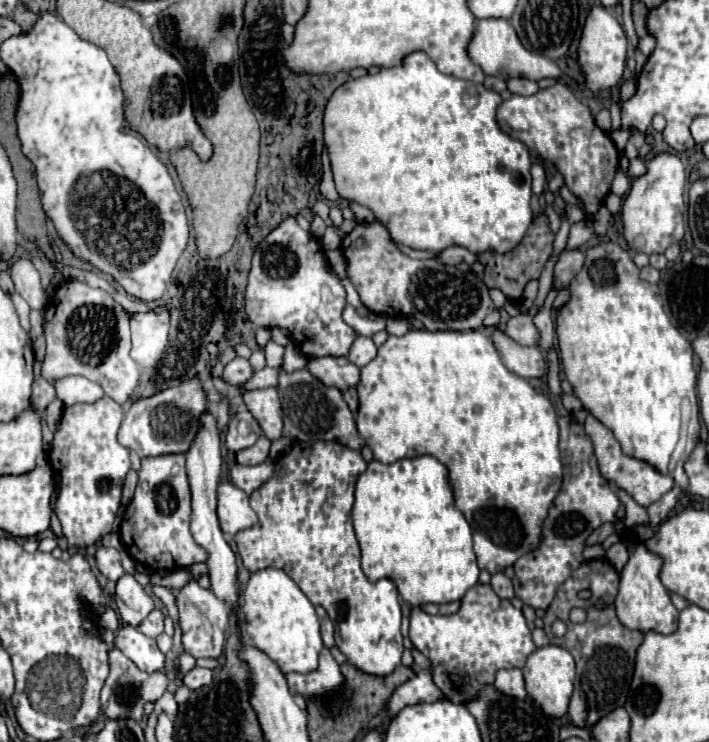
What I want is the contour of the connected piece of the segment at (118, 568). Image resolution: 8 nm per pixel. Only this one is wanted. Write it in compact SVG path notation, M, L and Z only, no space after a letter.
M98 547L96 565L98 565L100 573L110 581L118 581L120 575L126 573L120 563L120 551L116 551L112 547Z

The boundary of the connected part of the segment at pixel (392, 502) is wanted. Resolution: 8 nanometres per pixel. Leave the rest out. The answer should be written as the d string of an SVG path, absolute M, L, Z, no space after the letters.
M432 455L400 459L392 465L376 459L370 461L368 469L360 473L356 481L352 523L362 549L362 571L366 577L370 581L392 579L400 597L412 605L460 601L462 595L478 583L480 567L472 549L472 529L456 507L448 469Z

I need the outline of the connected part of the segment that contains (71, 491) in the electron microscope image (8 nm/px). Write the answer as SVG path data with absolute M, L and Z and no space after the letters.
M102 397L96 403L76 403L66 407L62 423L54 433L50 463L58 481L56 515L62 523L64 537L76 547L98 543L112 531L116 519L124 477L130 471L130 451L118 443L118 429L124 419L122 405Z

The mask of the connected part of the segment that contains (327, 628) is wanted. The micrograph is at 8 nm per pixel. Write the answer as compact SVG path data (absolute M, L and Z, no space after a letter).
M316 607L316 613L318 613L318 619L320 619L320 625L322 625L322 639L324 639L324 645L326 647L332 647L334 645L334 623L330 621L328 613L324 611L324 607Z

